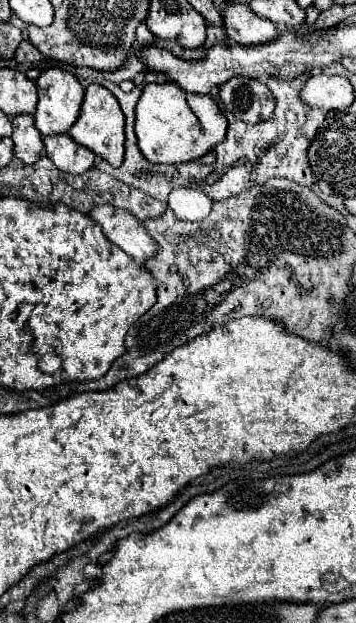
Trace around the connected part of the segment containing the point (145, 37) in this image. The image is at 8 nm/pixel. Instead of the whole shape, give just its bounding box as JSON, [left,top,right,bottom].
[136,23,156,45]

